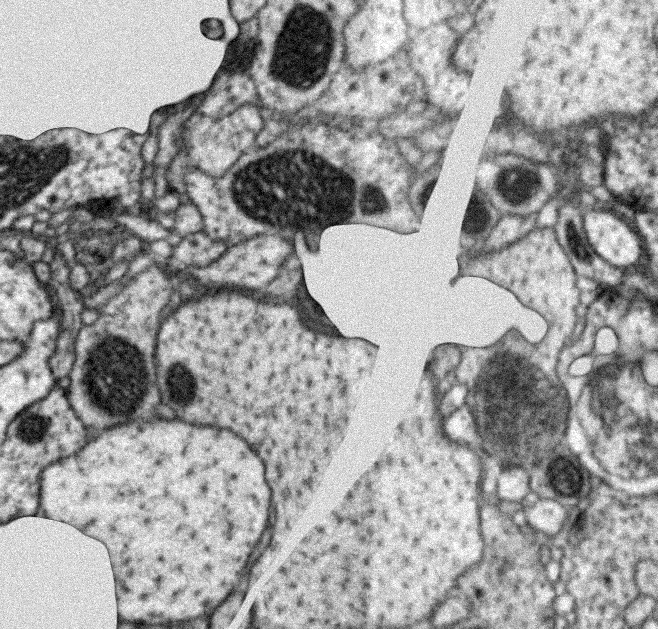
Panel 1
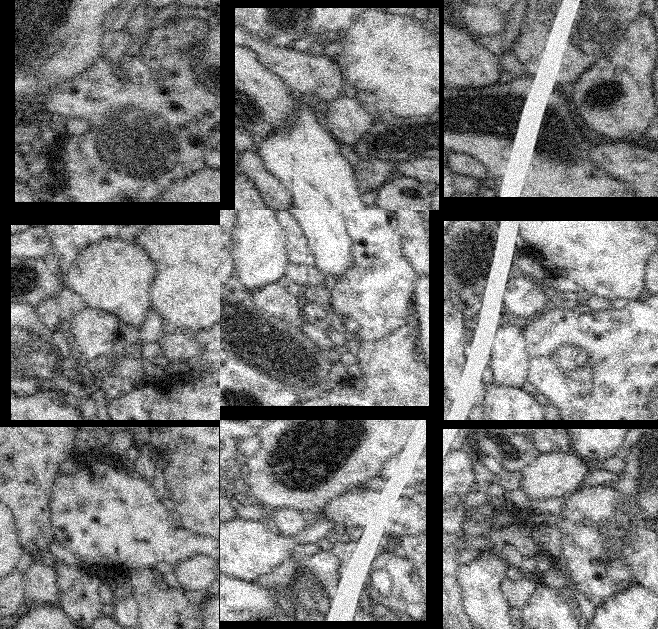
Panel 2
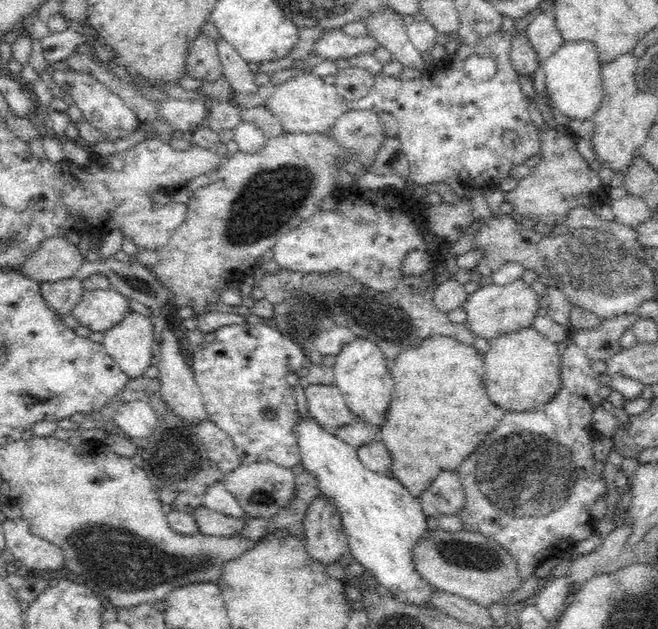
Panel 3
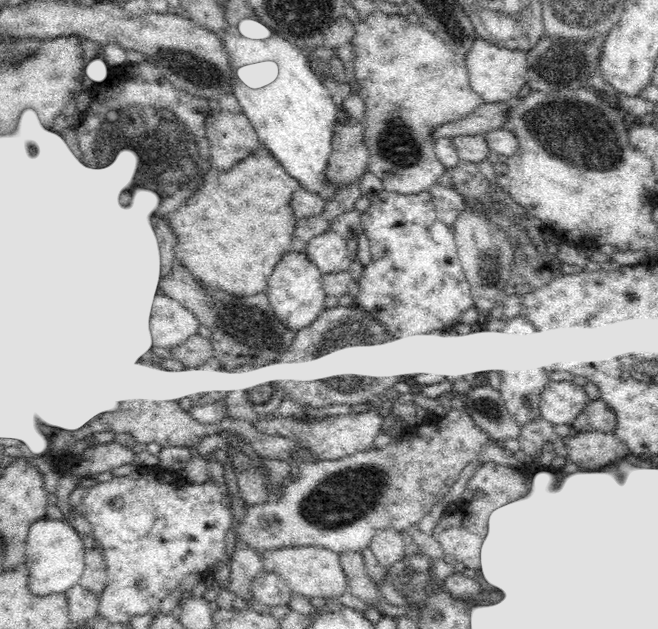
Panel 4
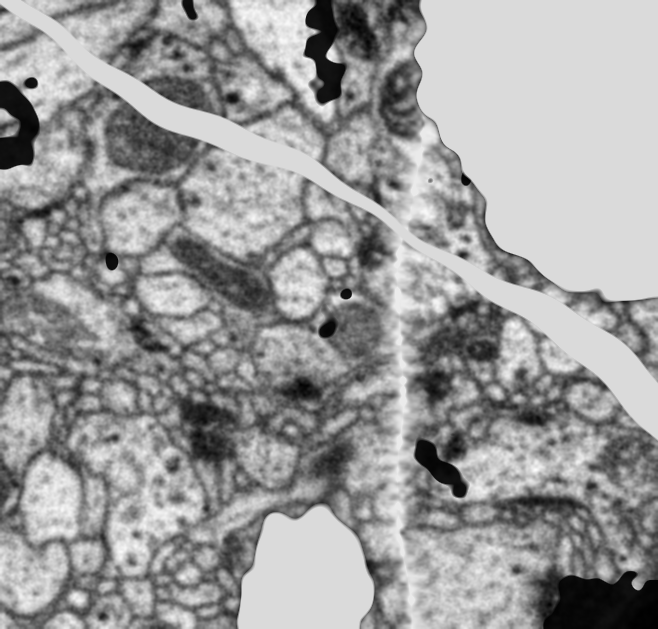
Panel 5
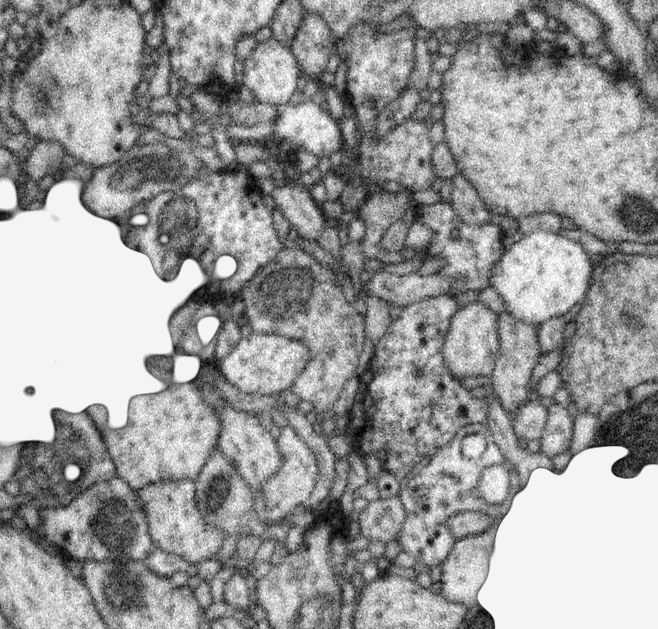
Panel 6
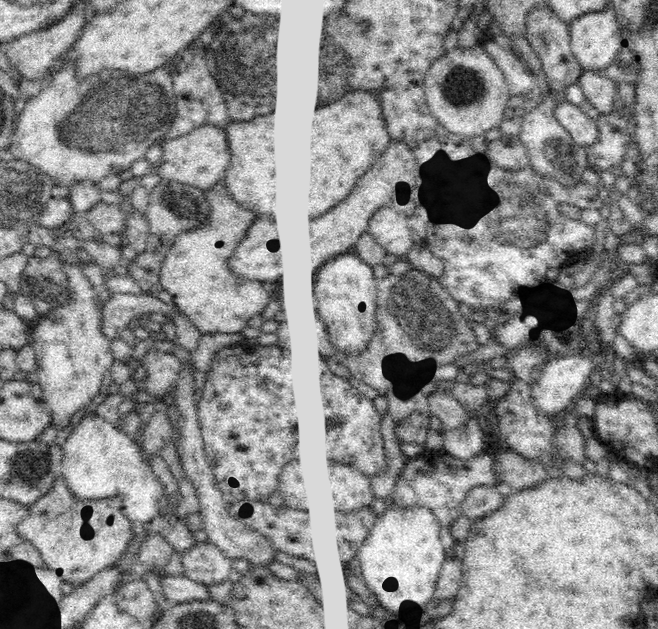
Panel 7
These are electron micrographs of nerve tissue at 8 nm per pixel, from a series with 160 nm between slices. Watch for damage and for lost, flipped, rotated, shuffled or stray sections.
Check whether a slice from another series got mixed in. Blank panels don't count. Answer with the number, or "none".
1

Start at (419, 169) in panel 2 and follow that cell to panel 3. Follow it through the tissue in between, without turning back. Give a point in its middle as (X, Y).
(209, 522)

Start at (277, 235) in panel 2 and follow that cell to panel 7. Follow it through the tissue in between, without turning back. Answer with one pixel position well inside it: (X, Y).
(346, 289)

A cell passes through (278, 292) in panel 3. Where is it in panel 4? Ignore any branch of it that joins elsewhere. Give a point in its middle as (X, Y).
(244, 330)

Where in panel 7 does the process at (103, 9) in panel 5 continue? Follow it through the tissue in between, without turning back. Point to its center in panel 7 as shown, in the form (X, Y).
(150, 30)

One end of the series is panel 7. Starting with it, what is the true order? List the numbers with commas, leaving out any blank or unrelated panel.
7, 6, 5, 4, 3, 2

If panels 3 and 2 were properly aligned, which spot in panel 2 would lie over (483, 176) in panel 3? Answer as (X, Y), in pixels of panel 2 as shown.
(94, 449)

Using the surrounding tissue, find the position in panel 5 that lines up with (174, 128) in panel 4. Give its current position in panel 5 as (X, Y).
(193, 95)

